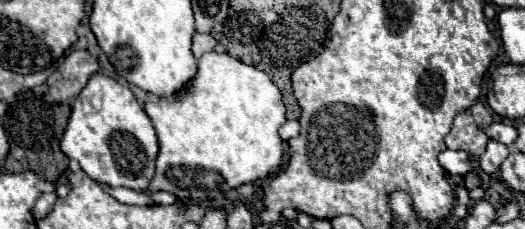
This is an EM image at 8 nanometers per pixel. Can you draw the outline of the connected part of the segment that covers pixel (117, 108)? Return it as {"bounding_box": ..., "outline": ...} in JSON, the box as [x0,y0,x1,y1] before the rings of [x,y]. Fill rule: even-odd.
{"bounding_box":[61,72,159,190],"outline":[[[95,72],[75,98],[61,138],[61,150],[65,156],[75,158],[83,172],[95,182],[147,190],[155,174],[155,156],[159,146],[155,128],[143,106],[137,102],[133,90],[107,74]]]}

